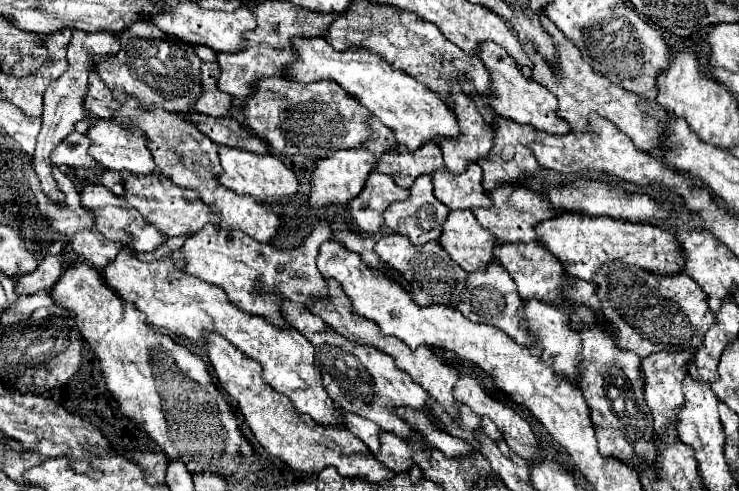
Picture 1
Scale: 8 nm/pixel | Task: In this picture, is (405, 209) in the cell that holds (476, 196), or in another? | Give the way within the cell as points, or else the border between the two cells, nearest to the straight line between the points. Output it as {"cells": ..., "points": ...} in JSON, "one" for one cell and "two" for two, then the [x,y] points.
{"cells":"two","points":[[432,175],[433,193],[436,195],[436,198],[440,200],[442,204],[445,204],[450,210]]}

